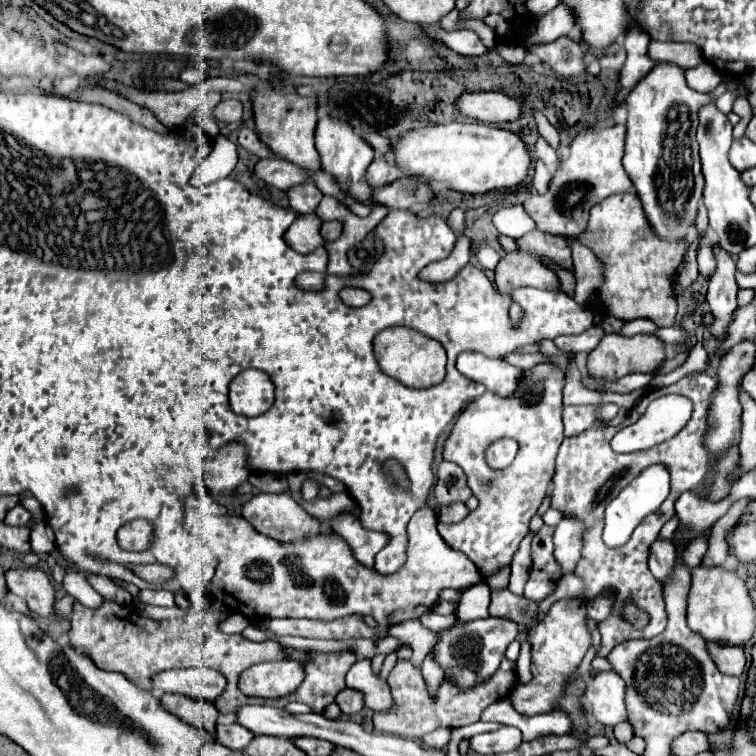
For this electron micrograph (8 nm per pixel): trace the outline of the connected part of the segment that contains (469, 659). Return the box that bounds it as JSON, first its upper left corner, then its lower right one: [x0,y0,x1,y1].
[430,619,516,689]

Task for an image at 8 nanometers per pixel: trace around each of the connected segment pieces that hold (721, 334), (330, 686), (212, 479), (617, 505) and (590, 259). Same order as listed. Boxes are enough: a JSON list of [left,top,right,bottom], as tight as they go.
[[708,245,738,339],[260,653,356,713],[202,443,248,493],[604,465,670,547],[571,241,604,303]]

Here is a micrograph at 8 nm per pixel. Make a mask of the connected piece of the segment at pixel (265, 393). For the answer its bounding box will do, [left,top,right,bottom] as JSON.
[230,369,274,417]

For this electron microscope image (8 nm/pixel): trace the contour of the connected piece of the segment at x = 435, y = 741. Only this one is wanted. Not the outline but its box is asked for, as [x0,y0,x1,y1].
[424,727,452,749]

